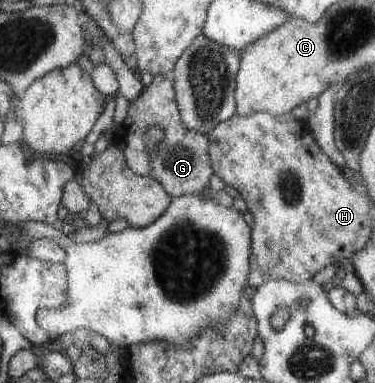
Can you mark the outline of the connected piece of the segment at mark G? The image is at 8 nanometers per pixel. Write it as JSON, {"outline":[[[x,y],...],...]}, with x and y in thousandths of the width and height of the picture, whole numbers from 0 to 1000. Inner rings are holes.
{"outline":[[[408,201],[397,225],[381,227],[355,266],[341,266],[331,319],[301,350],[299,373],[325,399],[333,436],[352,454],[403,457],[456,517],[525,509],[552,486],[557,465],[571,454],[552,405],[552,360],[491,334],[464,266],[459,209],[451,204]],[[397,321],[421,326],[437,347],[435,368],[421,379],[413,405],[392,405],[379,376],[379,352]]]}

